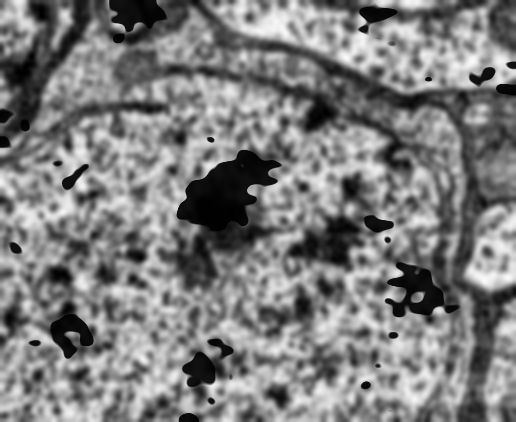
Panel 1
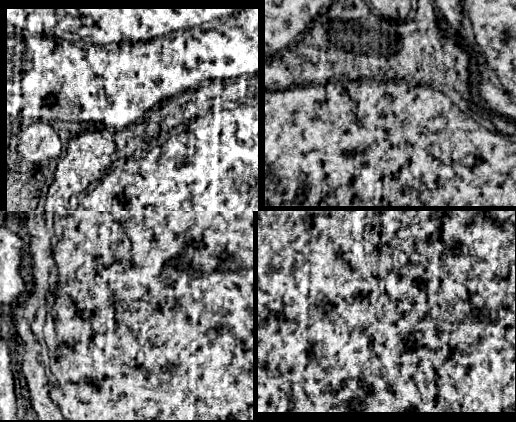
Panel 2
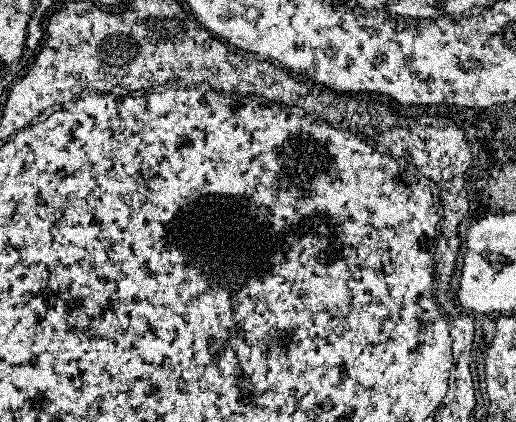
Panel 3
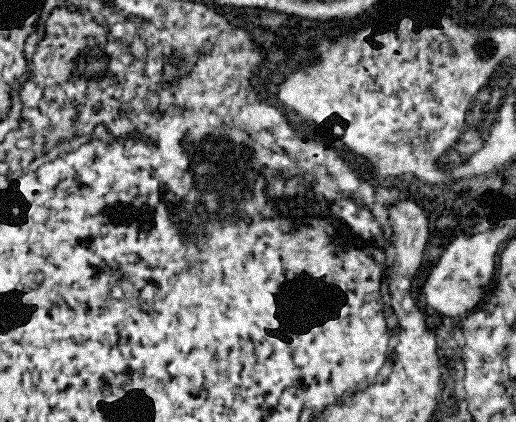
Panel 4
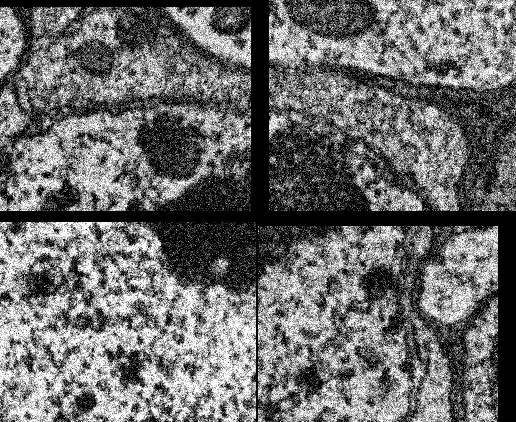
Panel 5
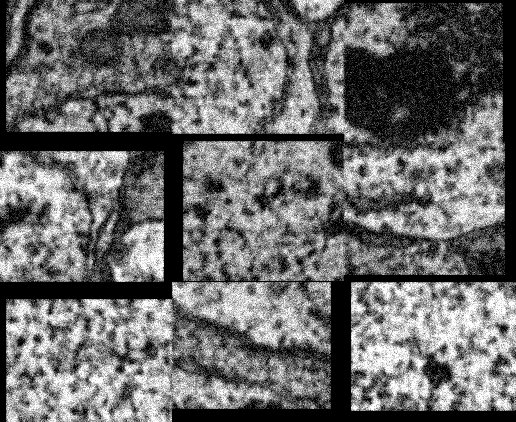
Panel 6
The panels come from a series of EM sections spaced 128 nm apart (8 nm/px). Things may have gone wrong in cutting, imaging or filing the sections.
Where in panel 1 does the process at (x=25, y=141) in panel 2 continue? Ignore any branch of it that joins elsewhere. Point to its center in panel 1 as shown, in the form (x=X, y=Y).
(x=479, y=113)

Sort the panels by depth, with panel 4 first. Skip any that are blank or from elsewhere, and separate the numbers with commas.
4, 5, 6, 3, 1, 2

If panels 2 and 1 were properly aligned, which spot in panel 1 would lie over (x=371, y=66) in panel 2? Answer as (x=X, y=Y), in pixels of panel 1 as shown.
(x=155, y=89)

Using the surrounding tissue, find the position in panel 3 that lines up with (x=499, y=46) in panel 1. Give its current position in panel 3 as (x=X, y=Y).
(x=504, y=64)

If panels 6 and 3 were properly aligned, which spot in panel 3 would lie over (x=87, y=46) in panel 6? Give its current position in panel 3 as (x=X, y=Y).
(x=97, y=49)

